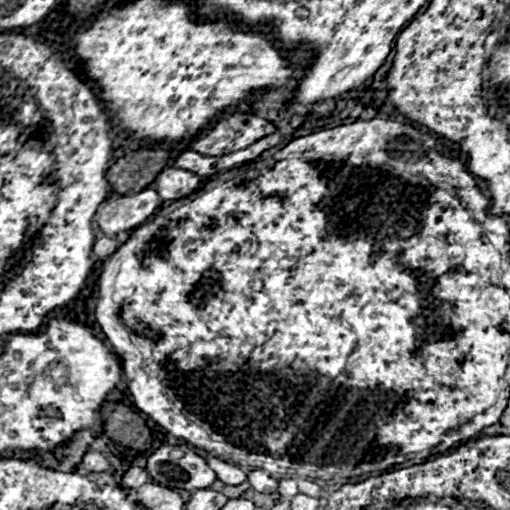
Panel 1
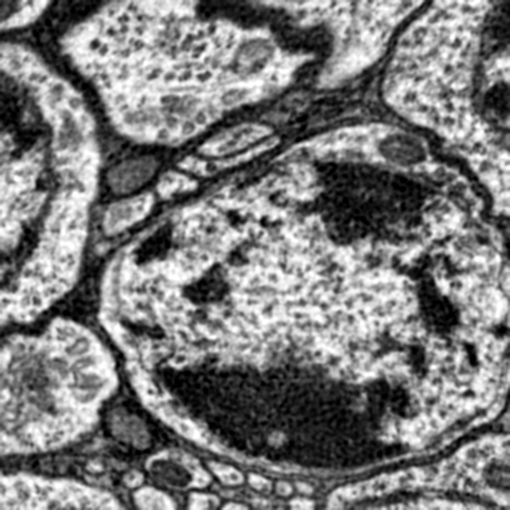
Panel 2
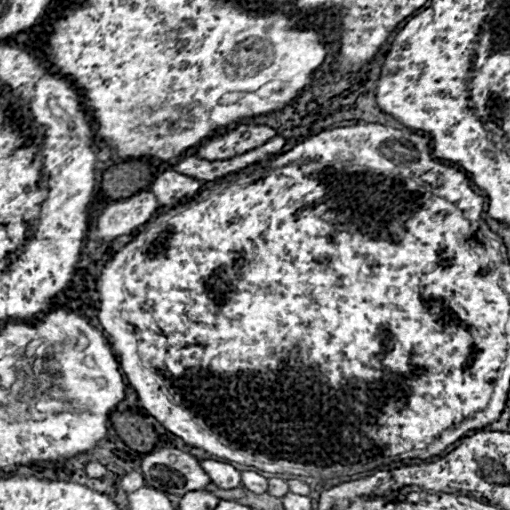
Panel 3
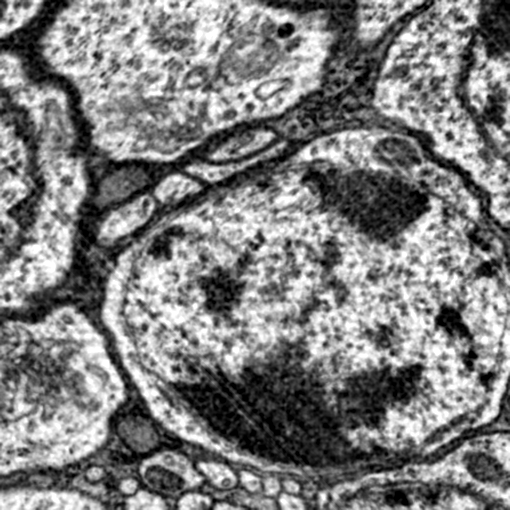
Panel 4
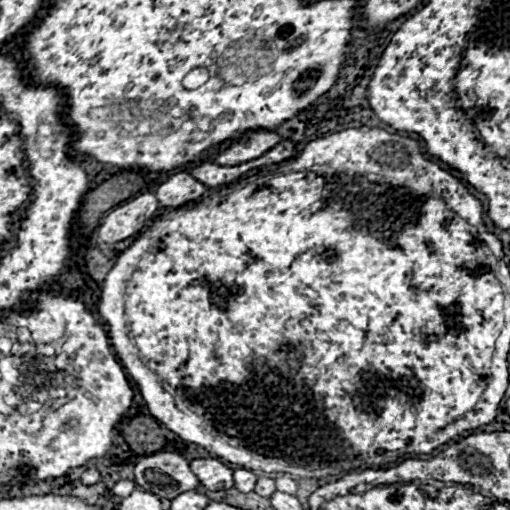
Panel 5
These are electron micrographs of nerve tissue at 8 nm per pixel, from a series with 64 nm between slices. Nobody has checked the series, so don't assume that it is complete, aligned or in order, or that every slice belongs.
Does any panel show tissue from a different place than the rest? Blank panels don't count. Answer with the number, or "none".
none

